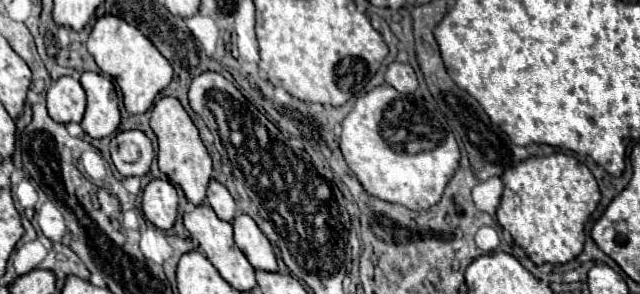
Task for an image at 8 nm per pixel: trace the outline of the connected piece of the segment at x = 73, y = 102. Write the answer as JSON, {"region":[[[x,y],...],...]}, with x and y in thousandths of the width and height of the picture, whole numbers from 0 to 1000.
{"region":[[[113,259],[91,265],[72,320],[75,340],[75,388],[81,408],[106,422],[125,415],[134,367],[134,313],[128,286]]]}

